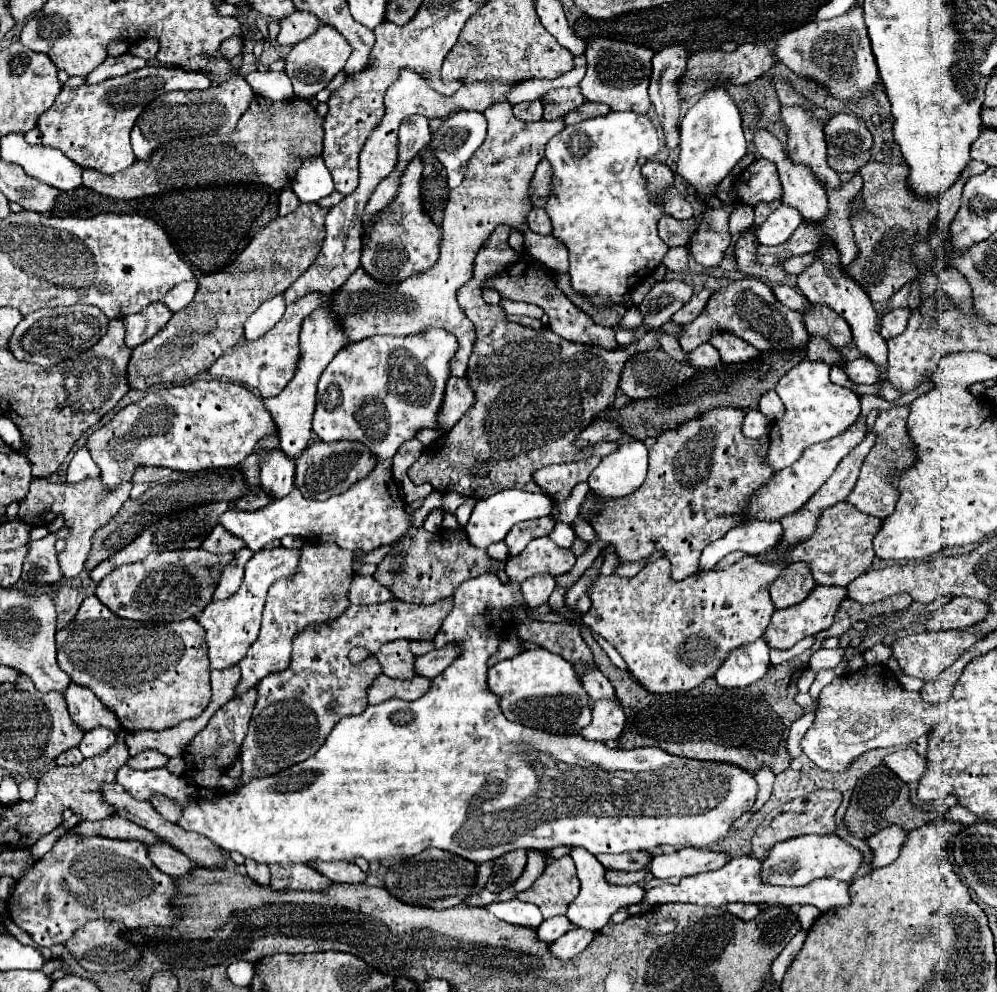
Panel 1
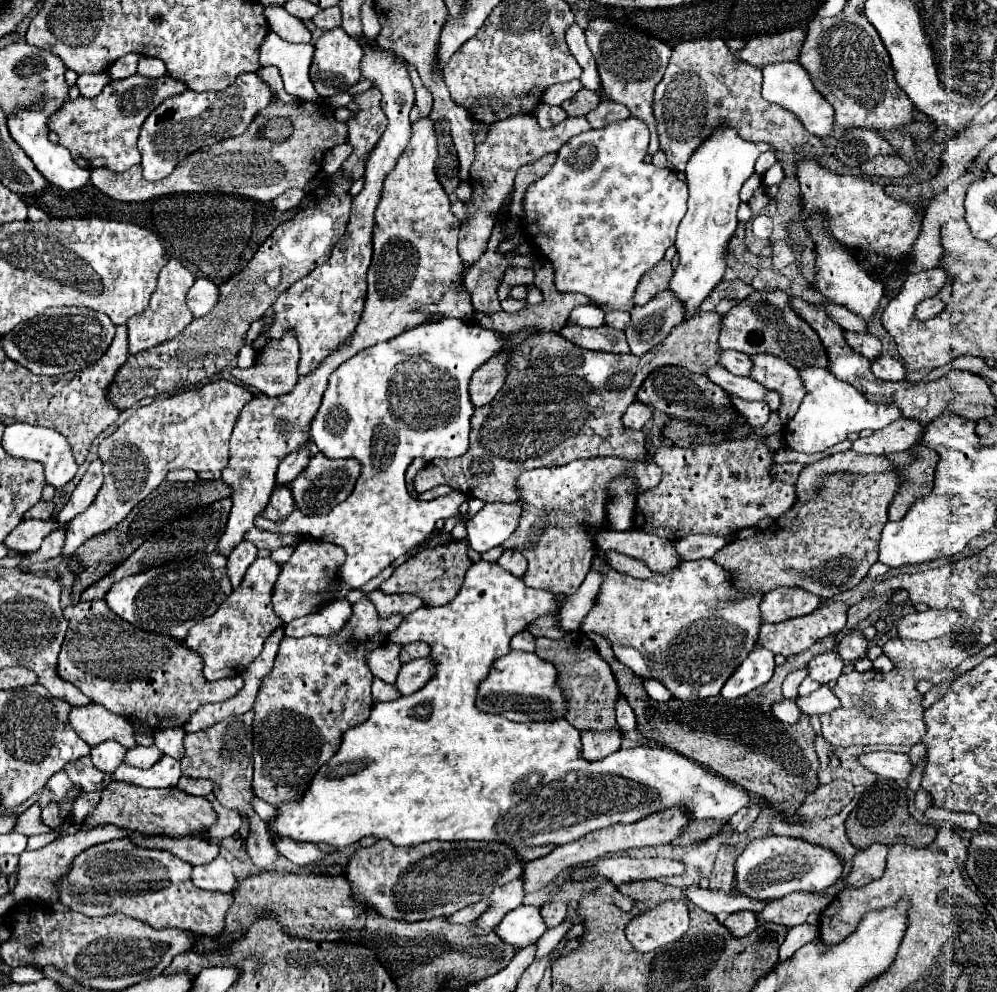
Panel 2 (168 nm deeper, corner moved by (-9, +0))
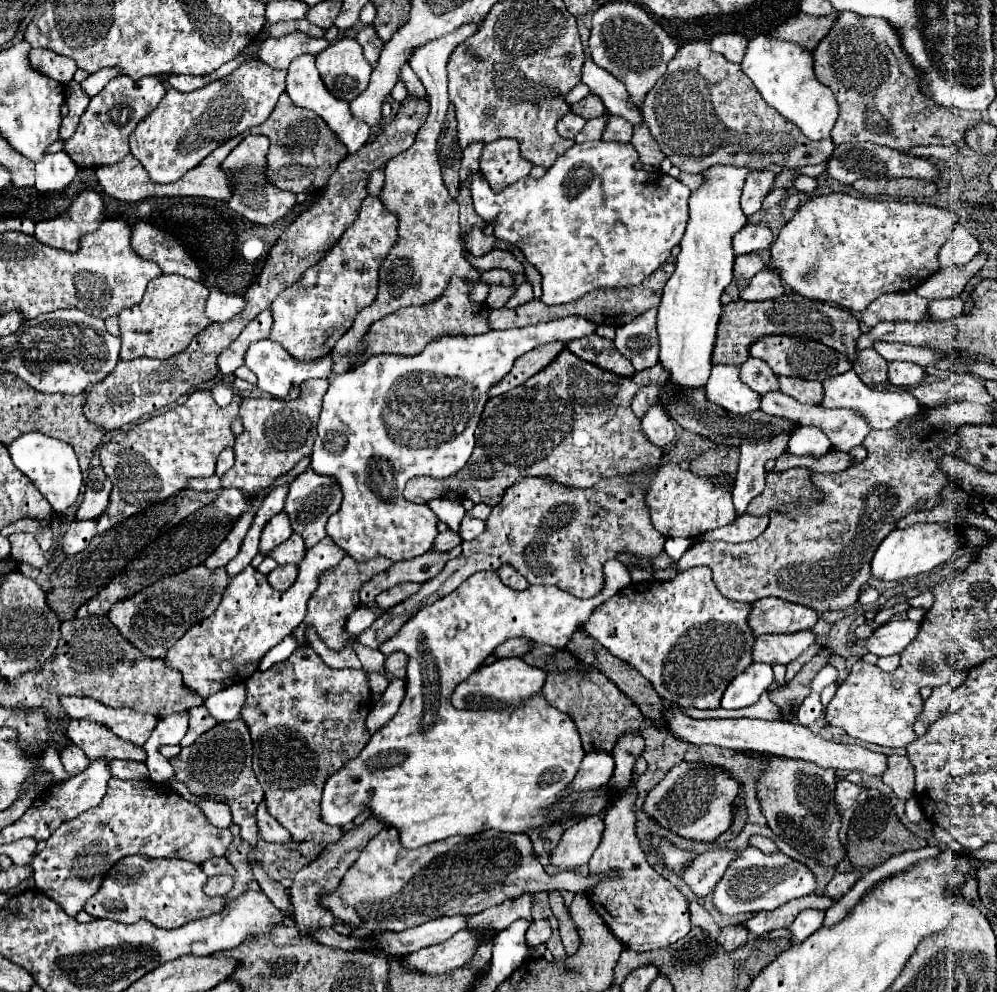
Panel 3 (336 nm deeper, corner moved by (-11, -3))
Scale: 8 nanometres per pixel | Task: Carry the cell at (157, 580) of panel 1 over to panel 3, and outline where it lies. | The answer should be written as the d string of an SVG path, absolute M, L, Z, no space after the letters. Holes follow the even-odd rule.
M200 564L182 572L178 584L172 584L170 578L168 580L164 578L152 584L150 588L144 588L142 592L134 594L132 598L124 598L116 602L110 608L108 616L110 616L110 622L120 630L120 634L128 642L138 646L150 658L162 658L168 652L168 648L190 630L190 626L214 614L228 582L230 578L224 568L216 568L210 572L204 564Z

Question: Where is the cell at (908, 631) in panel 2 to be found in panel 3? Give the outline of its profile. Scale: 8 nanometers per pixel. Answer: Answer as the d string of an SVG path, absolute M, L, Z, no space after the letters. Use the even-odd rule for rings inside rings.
M894 620L884 626L880 626L868 640L866 648L868 652L876 656L892 656L900 654L910 642L916 640L920 632L920 622L912 620Z

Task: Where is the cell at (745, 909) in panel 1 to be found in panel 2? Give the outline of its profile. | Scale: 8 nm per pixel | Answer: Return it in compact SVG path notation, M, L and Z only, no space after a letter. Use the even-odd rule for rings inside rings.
M738 911L728 915L728 919L724 921L724 927L728 927L728 931L734 937L744 937L748 933L752 933L756 929L756 913L752 911Z

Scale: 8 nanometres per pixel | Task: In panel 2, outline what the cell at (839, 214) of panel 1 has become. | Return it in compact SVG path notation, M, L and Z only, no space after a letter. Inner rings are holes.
M786 241L774 243L774 249L772 249L772 269L774 271L780 271L786 265L796 263L796 261L798 261L798 253L790 243L786 243Z

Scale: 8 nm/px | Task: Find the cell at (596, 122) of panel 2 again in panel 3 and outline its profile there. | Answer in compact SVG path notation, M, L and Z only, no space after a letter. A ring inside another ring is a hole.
M606 114L606 128L602 134L602 140L608 142L630 142L632 138L632 124L622 118L622 116L614 116L614 114Z

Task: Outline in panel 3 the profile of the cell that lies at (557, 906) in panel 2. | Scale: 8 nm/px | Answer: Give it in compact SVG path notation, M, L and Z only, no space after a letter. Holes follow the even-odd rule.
M534 920L530 926L532 926L532 928L528 930L530 948L546 942L546 940L552 936L552 928L550 928L550 922L548 922L548 920Z

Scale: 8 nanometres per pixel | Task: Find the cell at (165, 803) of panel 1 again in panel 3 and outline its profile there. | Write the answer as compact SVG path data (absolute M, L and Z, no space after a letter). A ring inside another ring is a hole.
M112 778L102 802L78 818L64 822L34 856L34 880L40 892L54 898L66 914L76 916L98 890L110 866L128 854L180 858L202 864L208 858L224 856L230 840L230 830L212 826L196 804L184 800L170 786L150 780ZM142 842L146 846L142 846Z

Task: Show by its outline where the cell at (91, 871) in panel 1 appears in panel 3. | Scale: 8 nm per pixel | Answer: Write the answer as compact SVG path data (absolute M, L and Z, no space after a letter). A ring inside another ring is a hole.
M124 856L104 876L98 894L90 898L84 910L94 918L110 918L116 922L132 924L138 920L150 920L158 928L174 930L186 922L208 918L226 906L224 896L206 896L202 886L208 876L198 864L178 858L150 858L150 856Z

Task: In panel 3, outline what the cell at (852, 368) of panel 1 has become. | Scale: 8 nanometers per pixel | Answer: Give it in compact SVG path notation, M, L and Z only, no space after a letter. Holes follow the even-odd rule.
M890 362L888 382L896 386L918 386L924 380L924 368L912 362Z

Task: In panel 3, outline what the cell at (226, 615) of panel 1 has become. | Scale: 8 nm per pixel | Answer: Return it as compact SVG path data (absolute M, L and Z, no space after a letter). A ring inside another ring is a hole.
M328 536L314 548L306 552L302 560L298 580L286 592L270 588L266 574L258 572L254 566L244 568L234 576L226 588L226 594L216 608L216 612L192 626L166 654L170 668L176 668L184 676L184 684L190 690L196 690L202 698L212 696L214 692L244 682L258 668L264 654L274 648L286 634L304 620L308 600L320 584L320 576L338 564L346 552ZM254 666L254 668L248 668Z

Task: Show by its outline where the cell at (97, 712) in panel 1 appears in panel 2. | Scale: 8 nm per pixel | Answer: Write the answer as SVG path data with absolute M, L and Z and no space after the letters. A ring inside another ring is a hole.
M92 703L86 707L74 707L70 711L70 725L90 747L96 747L104 741L118 741L126 749L136 747L134 729L128 719L122 715L114 715L108 709Z

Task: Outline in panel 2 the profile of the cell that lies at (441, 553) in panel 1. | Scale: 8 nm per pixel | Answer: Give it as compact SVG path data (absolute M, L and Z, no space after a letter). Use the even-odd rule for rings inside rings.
M452 541L450 545L438 545L434 549L428 549L428 551L422 551L410 557L404 565L396 567L392 577L380 585L380 591L386 595L412 593L412 595L420 595L424 599L424 605L444 605L450 599L454 599L454 595L460 591L464 573L468 571L470 565L472 561L468 557L468 547L464 541Z

